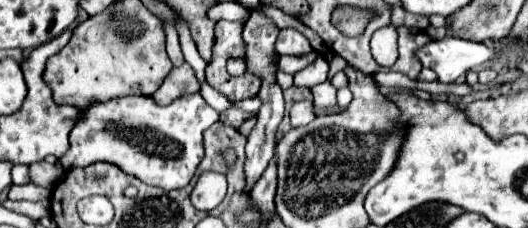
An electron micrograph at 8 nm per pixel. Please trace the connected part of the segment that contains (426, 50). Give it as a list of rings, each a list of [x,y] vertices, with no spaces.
[[[445,36],[441,40],[431,40],[419,48],[417,58],[425,68],[431,68],[439,76],[439,82],[449,84],[469,70],[487,64],[495,58],[495,54],[485,44]]]

